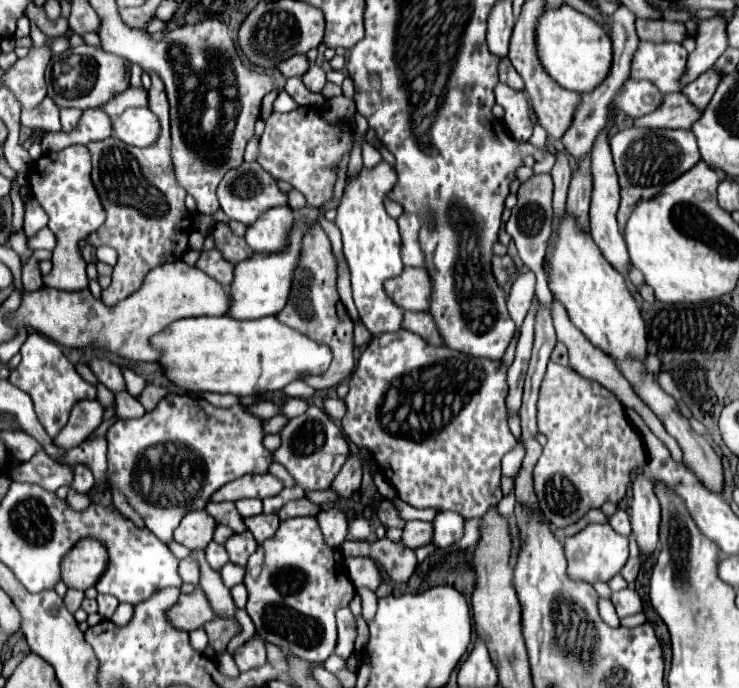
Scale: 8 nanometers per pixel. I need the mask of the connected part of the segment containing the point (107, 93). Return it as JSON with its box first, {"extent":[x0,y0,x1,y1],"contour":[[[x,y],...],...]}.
{"extent":[47,46,130,108],"contour":[[[78,46],[72,48],[70,52],[74,54],[82,54],[82,56],[92,56],[98,62],[98,76],[96,76],[96,84],[94,88],[78,98],[62,98],[54,92],[52,82],[47,84],[47,96],[49,96],[60,108],[100,108],[100,104],[106,104],[116,92],[124,92],[124,88],[128,88],[130,84],[130,62],[114,56],[114,54],[106,54],[104,50],[98,50],[94,46]]]}

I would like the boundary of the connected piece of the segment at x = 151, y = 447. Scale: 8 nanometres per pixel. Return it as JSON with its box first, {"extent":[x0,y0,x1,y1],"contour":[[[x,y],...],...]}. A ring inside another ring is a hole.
{"extent":[106,394,272,540],"contour":[[[174,394],[158,402],[152,412],[142,418],[114,422],[108,430],[108,474],[106,484],[120,488],[130,506],[144,518],[148,530],[152,530],[160,540],[174,540],[172,532],[180,524],[182,516],[190,510],[204,510],[210,496],[224,484],[244,476],[244,474],[268,474],[272,452],[264,448],[264,422],[246,410],[244,404],[234,404],[232,408],[216,408],[204,398],[194,394]]]}

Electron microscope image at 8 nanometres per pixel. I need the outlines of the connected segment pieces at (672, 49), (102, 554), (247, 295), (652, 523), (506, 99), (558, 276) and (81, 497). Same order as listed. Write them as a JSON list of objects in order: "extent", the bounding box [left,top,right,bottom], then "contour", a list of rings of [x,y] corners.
[{"extent":[630,42,688,94],"contour":[[[640,42],[640,48],[632,60],[630,76],[652,82],[662,94],[682,92],[684,86],[680,84],[680,78],[686,74],[686,60],[688,52],[682,44]]]},{"extent":[62,538,106,590],"contour":[[[84,538],[62,558],[62,582],[74,590],[88,590],[100,580],[106,562],[106,548],[98,540]]]},{"extent":[226,226,304,320],"contour":[[[294,226],[290,232],[290,244],[284,254],[254,254],[252,258],[236,264],[234,280],[230,284],[230,310],[226,316],[234,320],[256,320],[264,316],[276,316],[284,302],[288,300],[290,284],[292,284],[292,268],[296,266],[300,254],[300,240],[304,230]]]},{"extent":[630,474,660,558],"contour":[[[636,474],[632,482],[630,522],[632,522],[632,534],[636,536],[640,554],[646,558],[652,556],[658,544],[660,504],[654,494],[654,484],[644,474]]]},{"extent":[494,84,532,142],"contour":[[[498,84],[494,92],[496,92],[496,104],[500,104],[506,112],[504,122],[508,126],[510,134],[520,142],[528,142],[528,138],[532,136],[532,122],[528,118],[526,94],[516,92],[516,90],[508,88],[506,84]]]},{"extent":[550,214,646,362],"contour":[[[564,214],[560,228],[558,228],[558,242],[554,246],[552,258],[550,258],[550,290],[554,294],[556,300],[560,300],[564,304],[564,308],[568,310],[570,320],[574,322],[576,328],[582,330],[582,334],[602,352],[606,352],[608,356],[612,356],[616,362],[622,360],[638,360],[644,362],[646,360],[646,328],[644,328],[644,320],[640,314],[640,308],[636,304],[636,300],[632,298],[626,280],[622,274],[618,274],[608,260],[604,260],[600,248],[594,244],[594,240],[590,236],[586,236],[578,226],[576,220],[568,214]]]},{"extent":[66,488,90,510],"contour":[[[74,488],[68,490],[68,496],[66,496],[66,502],[74,508],[74,510],[84,510],[88,508],[90,504],[90,496],[88,494],[82,494],[82,492],[76,492]]]}]

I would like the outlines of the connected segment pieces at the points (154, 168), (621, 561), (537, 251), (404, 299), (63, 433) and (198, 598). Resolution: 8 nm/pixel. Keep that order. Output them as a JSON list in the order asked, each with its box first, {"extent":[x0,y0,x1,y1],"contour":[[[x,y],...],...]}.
[{"extent":[88,72,190,306],"contour":[[[150,72],[150,78],[152,86],[148,96],[150,108],[162,124],[160,140],[148,148],[126,146],[114,136],[88,144],[92,154],[92,182],[106,210],[106,222],[100,230],[88,236],[88,242],[94,246],[106,244],[118,252],[118,266],[114,266],[112,284],[102,292],[102,300],[108,306],[136,292],[152,268],[174,262],[184,254],[184,250],[188,250],[190,214],[184,206],[186,190],[176,182],[170,156],[168,98],[160,76]]]},{"extent":[564,524,628,584],"contour":[[[590,524],[574,536],[566,536],[564,552],[568,560],[568,578],[588,584],[612,580],[628,560],[628,538],[620,536],[610,524]]]},{"extent":[506,174,554,308],"contour":[[[536,174],[532,180],[524,182],[518,190],[518,204],[516,204],[516,208],[512,208],[512,216],[506,224],[506,232],[516,242],[516,248],[518,248],[522,262],[528,268],[532,268],[538,276],[536,294],[538,294],[538,300],[544,308],[548,308],[552,304],[552,294],[548,290],[548,284],[546,284],[546,278],[544,278],[544,272],[542,272],[546,242],[548,242],[548,236],[550,236],[550,220],[552,220],[552,188],[554,188],[554,184],[552,184],[550,174]]]},{"extent":[384,268,432,310],"contour":[[[404,268],[400,276],[384,282],[386,296],[404,310],[428,310],[430,290],[432,286],[426,268]]]},{"extent":[54,400,104,450],"contour":[[[80,400],[72,408],[70,420],[60,430],[60,436],[54,438],[54,444],[64,450],[70,450],[70,448],[82,444],[92,434],[92,430],[100,426],[102,414],[104,414],[104,410],[98,400]]]},{"extent":[166,588,216,632],"contour":[[[196,588],[192,594],[182,594],[178,598],[178,602],[166,612],[166,616],[174,628],[192,632],[192,630],[204,626],[216,614],[210,608],[204,592],[200,588]]]}]

